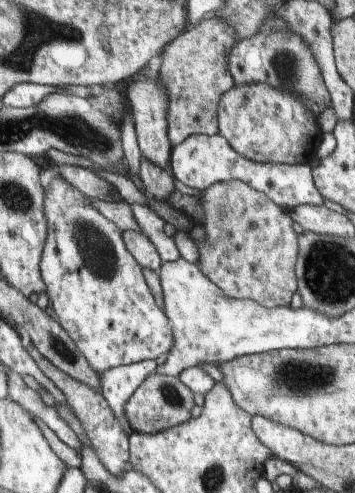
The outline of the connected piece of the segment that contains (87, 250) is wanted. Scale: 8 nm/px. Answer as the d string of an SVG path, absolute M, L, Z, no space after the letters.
M54 176L44 189L42 212L46 222L46 238L38 268L44 294L50 299L55 321L66 331L66 336L72 340L78 352L86 358L86 364L95 372L104 372L108 368L166 355L174 344L171 326L162 309L150 296L141 266L126 250L121 230L96 211L88 198L62 176Z

